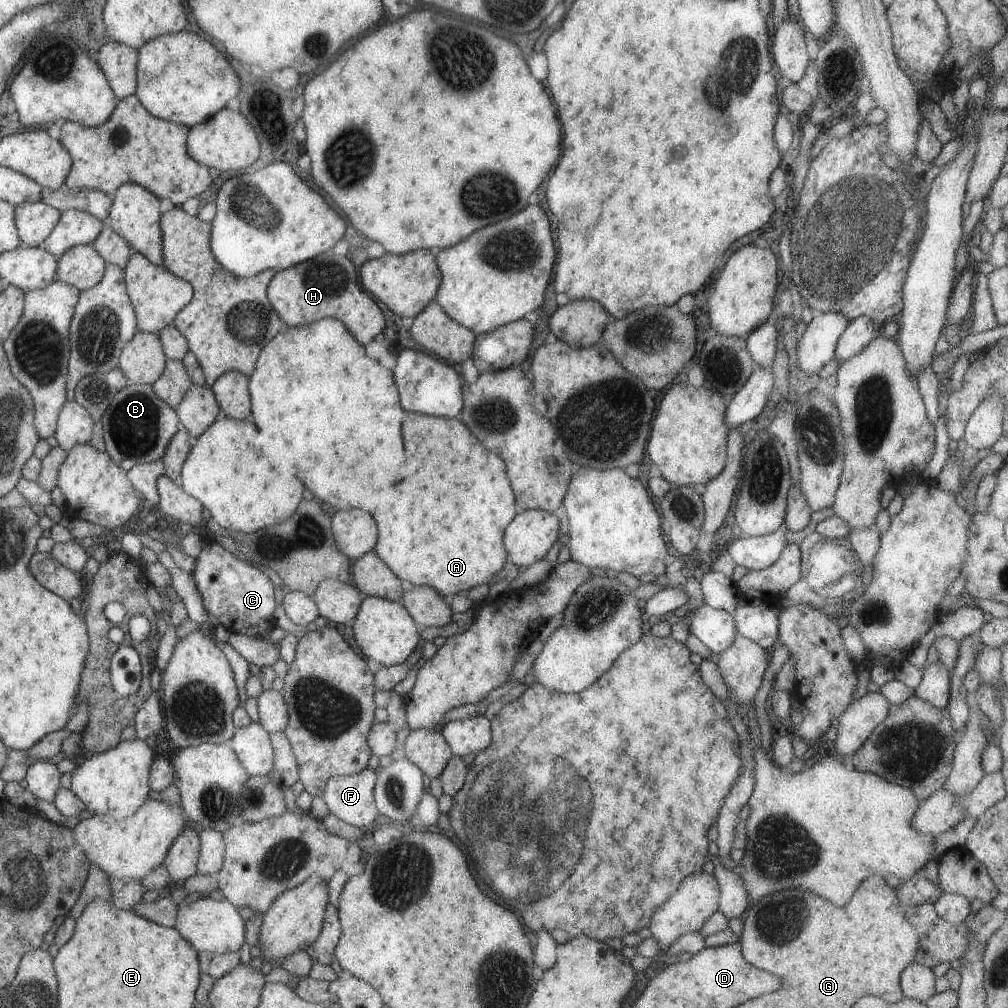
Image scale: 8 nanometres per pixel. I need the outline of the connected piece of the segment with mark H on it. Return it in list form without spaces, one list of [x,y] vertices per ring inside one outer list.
[[[331,249],[277,271],[266,287],[266,296],[285,327],[306,326],[321,318],[332,317],[339,320],[363,347],[385,326],[381,310],[367,292],[361,290],[355,266],[346,257],[334,255]]]

